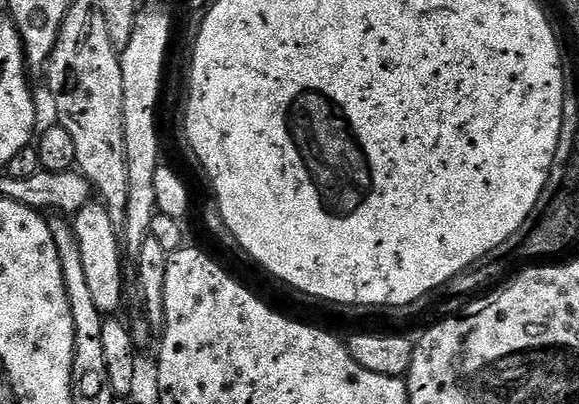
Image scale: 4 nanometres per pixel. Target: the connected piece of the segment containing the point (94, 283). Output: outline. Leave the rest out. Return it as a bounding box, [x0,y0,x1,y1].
[73,201,125,317]

